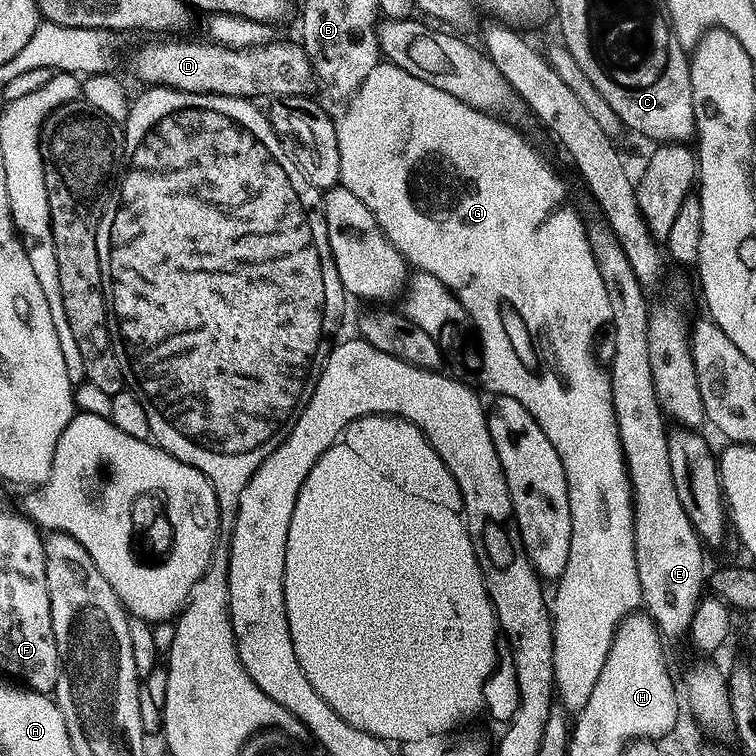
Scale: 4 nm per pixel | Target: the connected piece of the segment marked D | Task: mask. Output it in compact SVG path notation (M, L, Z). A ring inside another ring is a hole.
M156 38L153 44L144 44L136 52L136 76L141 80L141 85L155 86L158 88L173 88L179 92L201 92L202 94L214 94L215 96L242 96L245 98L260 98L256 96L268 96L267 98L283 98L286 96L299 96L309 91L308 87L314 84L314 69L307 52L299 43L296 44L276 44L269 42L258 44L255 48L227 48L225 44L207 42L203 44L200 40L172 40L176 38Z

